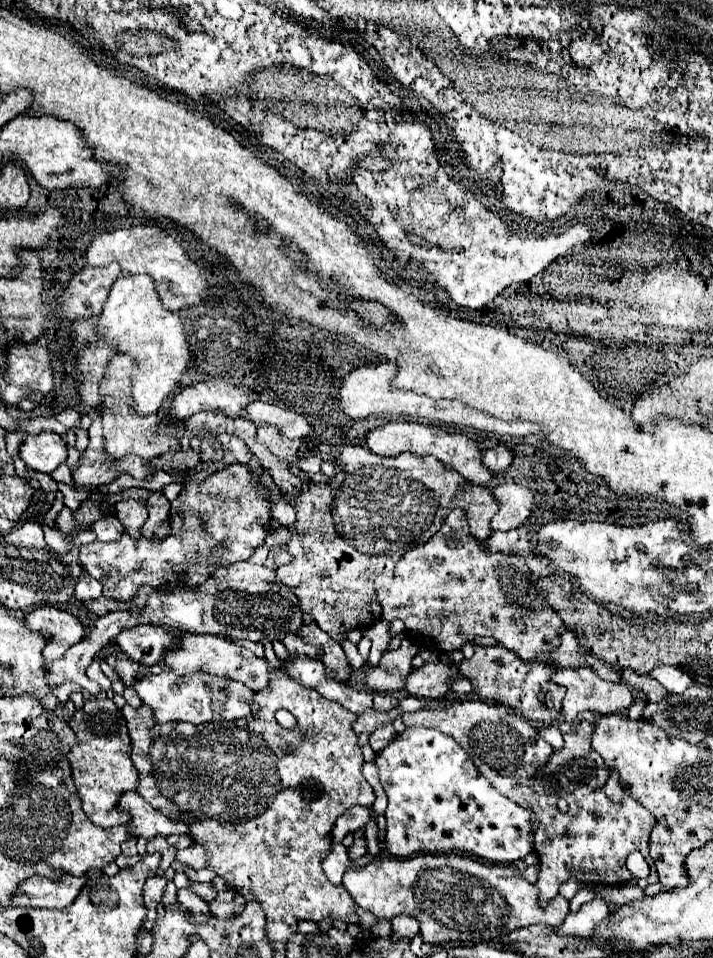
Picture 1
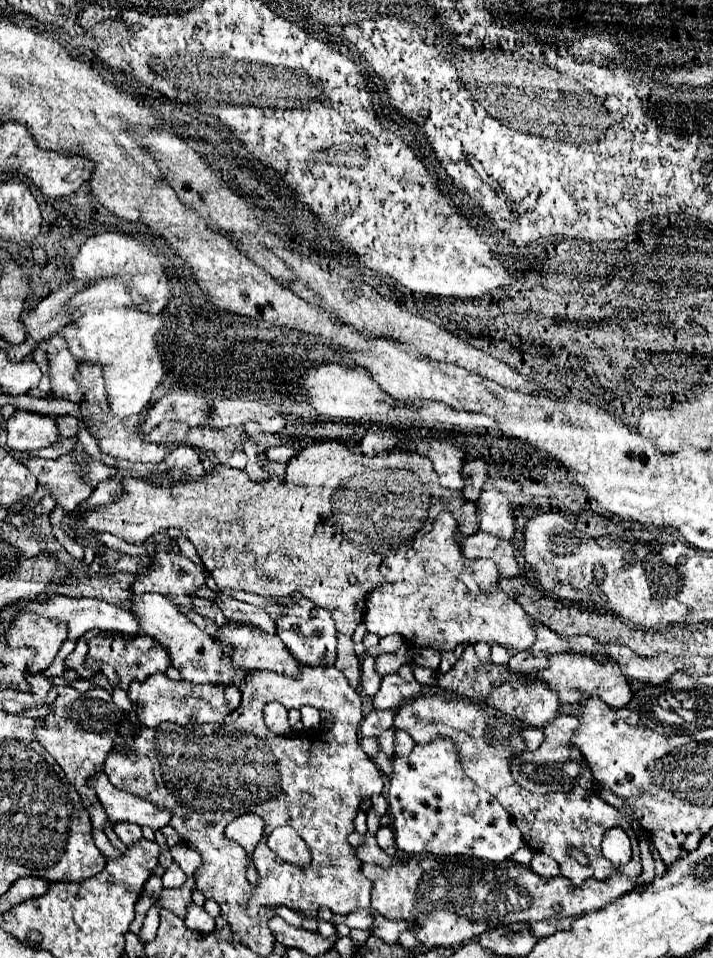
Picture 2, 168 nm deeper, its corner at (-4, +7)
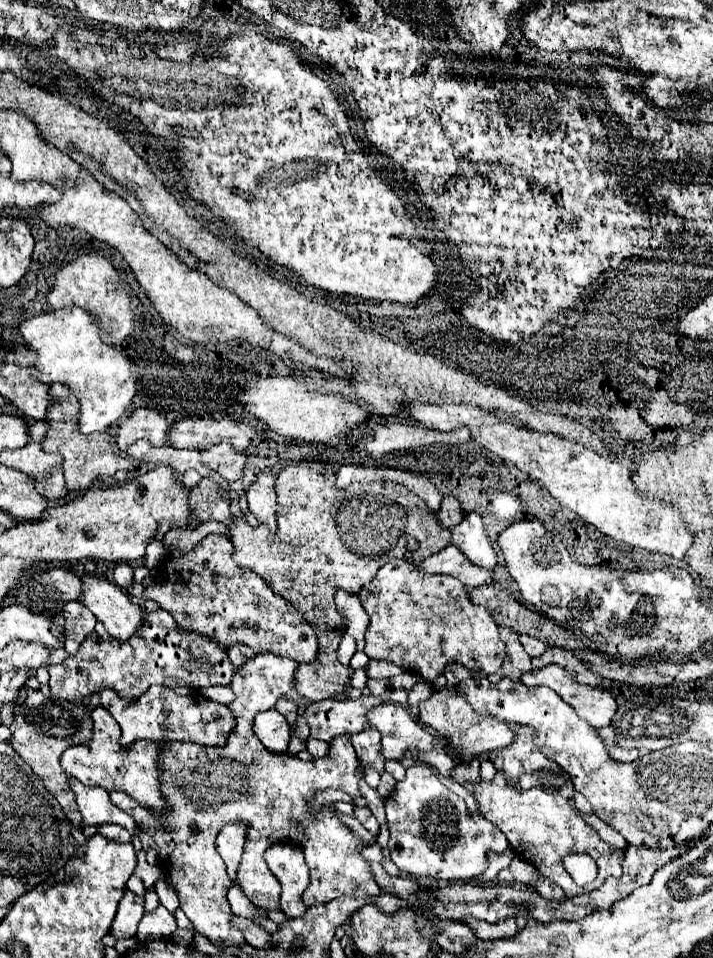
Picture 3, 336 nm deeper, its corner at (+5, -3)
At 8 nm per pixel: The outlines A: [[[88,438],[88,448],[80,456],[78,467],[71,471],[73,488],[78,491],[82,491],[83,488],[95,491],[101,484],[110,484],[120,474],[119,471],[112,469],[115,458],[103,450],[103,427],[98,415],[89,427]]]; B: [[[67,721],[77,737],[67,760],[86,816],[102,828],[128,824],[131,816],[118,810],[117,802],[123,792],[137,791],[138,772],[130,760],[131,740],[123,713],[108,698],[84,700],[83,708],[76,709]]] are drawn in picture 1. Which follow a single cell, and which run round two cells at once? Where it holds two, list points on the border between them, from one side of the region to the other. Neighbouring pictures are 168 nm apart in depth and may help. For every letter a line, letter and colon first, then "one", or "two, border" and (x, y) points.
A: one
B: one

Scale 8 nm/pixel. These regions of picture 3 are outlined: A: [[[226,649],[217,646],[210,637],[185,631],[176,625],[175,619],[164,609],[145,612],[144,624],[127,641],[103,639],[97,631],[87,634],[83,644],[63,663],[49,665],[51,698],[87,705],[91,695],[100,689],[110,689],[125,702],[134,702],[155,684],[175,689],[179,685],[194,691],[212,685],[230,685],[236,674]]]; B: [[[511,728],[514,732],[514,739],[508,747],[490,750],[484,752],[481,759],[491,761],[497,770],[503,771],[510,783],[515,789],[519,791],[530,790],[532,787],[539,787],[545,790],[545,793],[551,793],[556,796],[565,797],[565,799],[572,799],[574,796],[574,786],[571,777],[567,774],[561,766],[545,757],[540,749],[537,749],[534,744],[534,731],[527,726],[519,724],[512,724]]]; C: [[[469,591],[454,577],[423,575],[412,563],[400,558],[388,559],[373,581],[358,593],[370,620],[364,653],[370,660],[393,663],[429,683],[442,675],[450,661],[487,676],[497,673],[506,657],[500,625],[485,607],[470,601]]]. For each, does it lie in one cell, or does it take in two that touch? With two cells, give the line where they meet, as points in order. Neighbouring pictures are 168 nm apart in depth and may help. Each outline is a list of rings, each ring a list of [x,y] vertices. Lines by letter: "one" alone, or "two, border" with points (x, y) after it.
A: one
B: one
C: one

